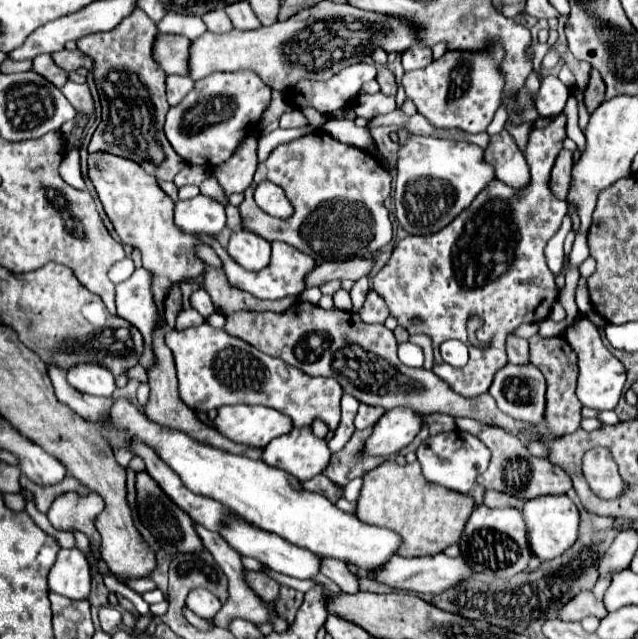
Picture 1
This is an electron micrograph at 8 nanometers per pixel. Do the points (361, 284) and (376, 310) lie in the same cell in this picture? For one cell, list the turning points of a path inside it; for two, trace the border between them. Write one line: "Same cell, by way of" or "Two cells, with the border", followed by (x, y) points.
Two cells, with the border (359, 314), (361, 308), (363, 307), (363, 304), (365, 303), (365, 298), (367, 297), (367, 294), (369, 293), (369, 290), (371, 288)

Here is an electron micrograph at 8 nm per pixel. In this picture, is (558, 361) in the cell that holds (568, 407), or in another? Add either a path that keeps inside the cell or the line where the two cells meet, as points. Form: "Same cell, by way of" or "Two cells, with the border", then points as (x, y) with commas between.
Same cell, by way of (570, 383)

